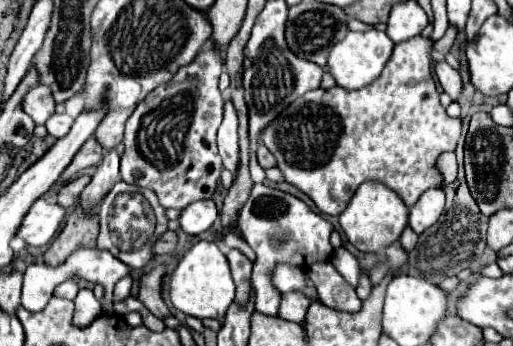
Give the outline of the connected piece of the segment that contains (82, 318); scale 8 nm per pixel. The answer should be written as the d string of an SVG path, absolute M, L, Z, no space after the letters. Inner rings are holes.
M81 289L75 299L75 313L73 313L73 325L75 327L87 327L101 315L101 303L95 299L91 289Z

